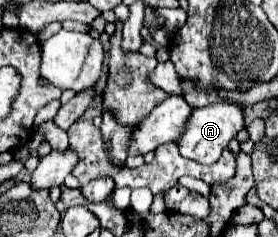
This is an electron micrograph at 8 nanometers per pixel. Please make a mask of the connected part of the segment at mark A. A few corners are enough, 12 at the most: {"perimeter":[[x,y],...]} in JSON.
{"perimeter":[[237,105],[195,109],[183,157],[213,165],[241,129]]}

